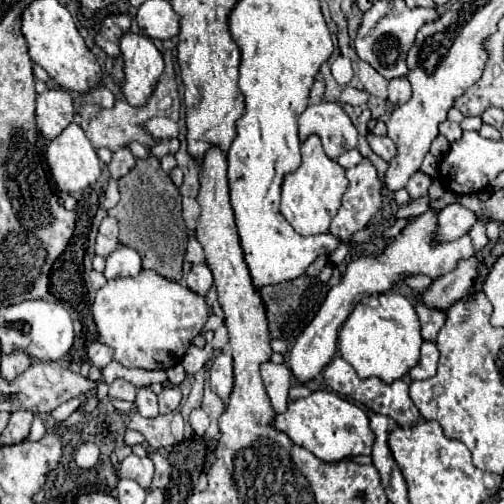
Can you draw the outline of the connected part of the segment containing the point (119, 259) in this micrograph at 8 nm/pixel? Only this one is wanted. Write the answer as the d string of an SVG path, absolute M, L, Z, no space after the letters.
M117 247L109 257L105 265L105 279L115 279L115 277L135 277L141 271L141 257L135 249L129 247Z

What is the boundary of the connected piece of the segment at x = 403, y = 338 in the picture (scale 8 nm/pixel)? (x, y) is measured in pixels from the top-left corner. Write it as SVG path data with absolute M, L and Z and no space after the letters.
M373 293L361 299L339 331L339 353L357 371L359 377L379 377L395 381L419 363L419 319L413 305L397 293Z

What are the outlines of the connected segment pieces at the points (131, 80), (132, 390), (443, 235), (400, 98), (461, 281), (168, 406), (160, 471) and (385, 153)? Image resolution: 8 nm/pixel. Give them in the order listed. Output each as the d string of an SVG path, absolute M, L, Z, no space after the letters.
M127 33L121 39L123 85L121 93L131 107L143 107L163 73L163 55L145 35Z
M115 379L111 385L109 385L109 397L111 399L125 399L125 401L135 401L135 393L137 393L137 387L133 387L129 381L125 379Z
M453 203L437 213L437 223L439 225L435 229L435 239L433 239L435 245L463 237L477 223L477 217L459 203Z
M397 77L389 81L389 101L393 105L401 105L407 103L411 99L411 85L407 81L407 77Z
M475 257L459 261L457 269L453 269L451 273L447 273L431 283L431 287L421 297L423 305L429 309L447 311L455 301L467 297L467 293L473 287L473 281L479 273L479 265L481 265L481 261L477 261Z
M163 389L159 393L159 411L161 413L171 413L179 407L181 403L181 391L179 389Z
M147 451L147 457L155 465L155 477L153 477L151 489L155 489L155 487L159 487L159 489L167 487L167 483L171 479L171 465L169 465L167 457L163 457L159 451Z
M367 131L367 141L369 141L369 147L371 147L379 157L383 157L385 161L391 161L391 159L395 157L395 153L397 153L395 143L393 143L387 135L373 135L373 133Z

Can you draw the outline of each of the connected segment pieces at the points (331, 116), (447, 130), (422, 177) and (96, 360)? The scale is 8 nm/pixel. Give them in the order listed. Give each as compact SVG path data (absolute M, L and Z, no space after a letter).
M327 101L309 105L301 113L299 139L305 141L311 133L319 135L329 159L337 159L341 153L355 149L359 137L347 113L337 103L327 103Z
M443 121L439 125L439 133L447 137L447 141L457 141L463 135L463 129L459 127L459 123L451 123L451 121Z
M417 171L417 173L409 179L409 183L407 183L407 187L405 187L405 189L409 191L411 201L415 201L415 199L419 199L419 197L427 195L429 185L431 185L431 177L429 177L429 175L425 175L425 173L421 173L421 171Z
M95 341L95 343L91 343L91 345L89 345L87 355L89 355L89 361L91 361L97 369L103 369L103 367L105 367L105 365L109 365L109 363L111 363L111 359L113 359L111 347L107 347L107 345L99 343L99 341Z

